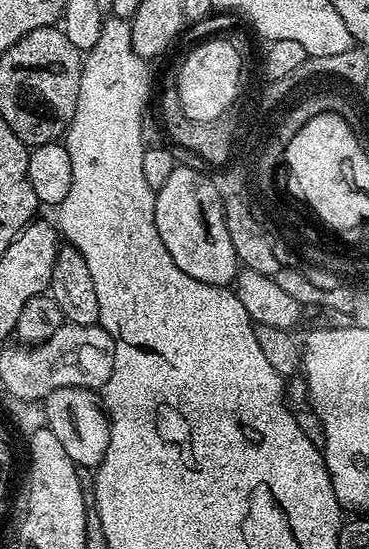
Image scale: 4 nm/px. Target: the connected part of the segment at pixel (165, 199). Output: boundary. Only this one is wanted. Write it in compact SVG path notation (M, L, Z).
M175 165L172 176L168 176L155 193L154 211L160 240L164 240L164 248L168 248L180 272L188 272L192 280L200 280L209 286L229 287L235 281L240 263L228 237L224 201L214 187L213 177L205 178L190 166Z

